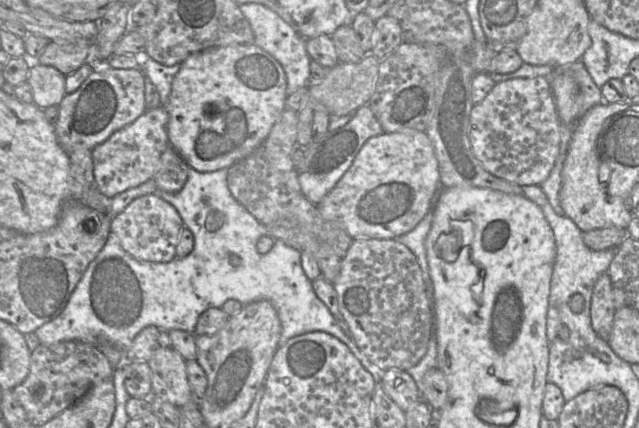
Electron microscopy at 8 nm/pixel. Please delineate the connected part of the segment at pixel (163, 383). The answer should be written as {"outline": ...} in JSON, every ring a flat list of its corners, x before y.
{"outline":[[172,347,158,349,147,363,151,369,152,394,178,408,195,400,187,378,186,361]]}

